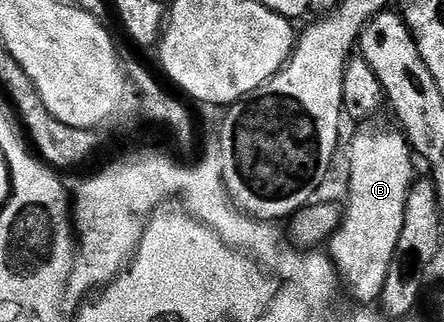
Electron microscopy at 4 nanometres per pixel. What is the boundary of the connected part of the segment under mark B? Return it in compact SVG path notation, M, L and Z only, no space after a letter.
M368 128L365 132L358 133L348 148L348 205L343 205L339 228L330 237L330 255L343 291L357 305L371 305L379 301L382 294L387 270L390 269L394 250L402 235L407 196L414 179L412 160L414 161L412 146L399 130L391 132L388 128Z

